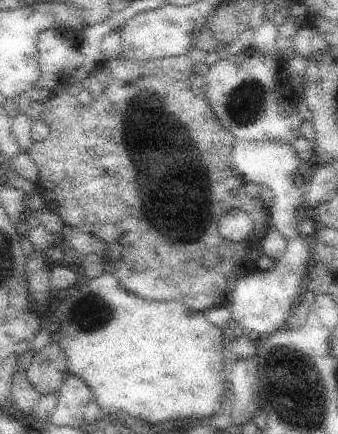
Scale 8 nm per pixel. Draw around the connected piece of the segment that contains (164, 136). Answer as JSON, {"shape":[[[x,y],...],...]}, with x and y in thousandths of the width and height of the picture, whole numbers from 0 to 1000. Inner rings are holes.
{"shape":[[[556,124],[550,129],[521,129],[521,134],[479,134],[479,138],[325,138],[325,143],[302,143],[296,152],[284,152],[284,161],[272,161],[272,171],[260,171],[260,180],[249,180],[243,189],[178,207],[172,217],[136,217],[136,221],[77,221],[59,217],[53,226],[53,253],[65,263],[77,263],[95,286],[101,281],[130,281],[142,290],[142,313],[130,327],[101,327],[83,359],[101,369],[107,387],[112,387],[112,433],[130,461],[130,479],[172,493],[172,502],[189,512],[195,525],[225,525],[249,539],[278,539],[290,548],[302,548],[320,562],[320,613],[331,622],[331,631],[343,636],[343,645],[355,650],[355,659],[367,659],[379,673],[391,673],[408,687],[426,691],[456,691],[456,696],[538,696],[544,705],[556,705],[556,714],[568,719],[592,719],[604,724],[604,714],[621,710],[680,710],[692,696],[692,673],[698,673],[698,650],[740,631],[757,627],[757,599],[769,594],[769,562],[793,535],[799,521],[799,484],[775,470],[769,456],[734,456],[722,447],[722,424],[728,415],[716,410],[710,392],[692,382],[686,373],[686,341],[698,318],[663,295],[651,290],[651,281],[633,272],[627,249],[615,240],[615,221],[609,221],[609,175],[592,175],[574,161],[574,143],[562,143]],[[462,180],[479,180],[485,189],[497,189],[497,207],[479,226],[462,226]],[[260,207],[272,217],[272,235],[260,244],[231,240],[225,235],[225,217]],[[675,484],[722,484],[746,507],[751,507],[751,539],[740,544],[734,558],[757,558],[757,581],[751,590],[734,590],[734,576],[722,576],[728,558],[716,562],[686,562],[663,548],[645,544],[645,507],[657,493],[669,493]]]}

